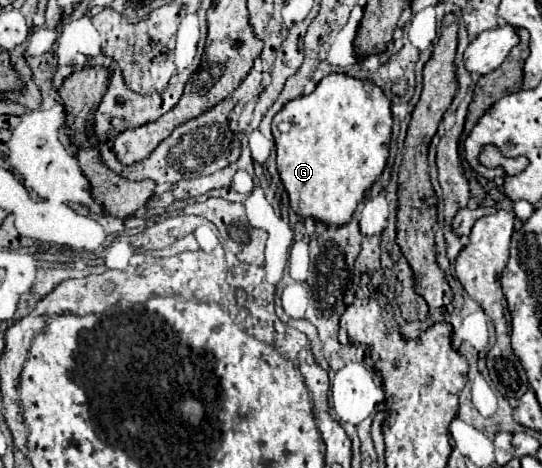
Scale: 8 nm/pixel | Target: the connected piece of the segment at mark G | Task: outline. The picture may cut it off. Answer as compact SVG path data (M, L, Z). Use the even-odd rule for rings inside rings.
M330 72L312 94L290 100L272 120L278 172L292 210L324 224L350 222L364 192L382 174L392 136L390 98L372 80Z

